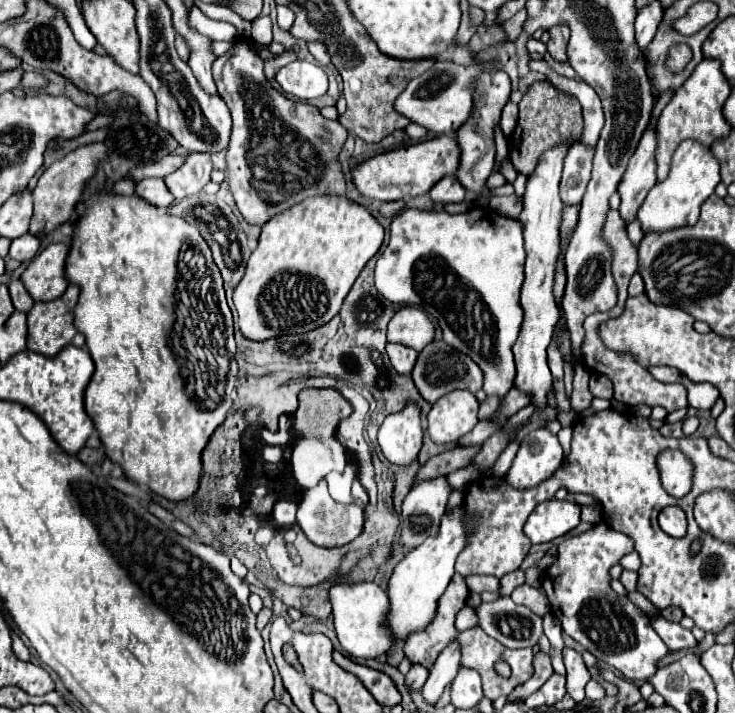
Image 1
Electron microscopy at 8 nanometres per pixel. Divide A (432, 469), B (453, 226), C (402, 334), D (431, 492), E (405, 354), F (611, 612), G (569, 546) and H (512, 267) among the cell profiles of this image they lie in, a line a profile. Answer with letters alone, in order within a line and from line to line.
A
B H
C
D
E
F G

